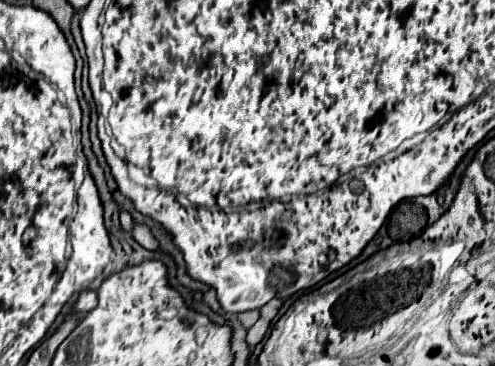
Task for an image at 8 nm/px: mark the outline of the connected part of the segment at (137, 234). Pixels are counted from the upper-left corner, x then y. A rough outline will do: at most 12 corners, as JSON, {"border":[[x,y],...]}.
{"border":[[136,224],[132,236],[144,248],[156,250],[150,226]]}

